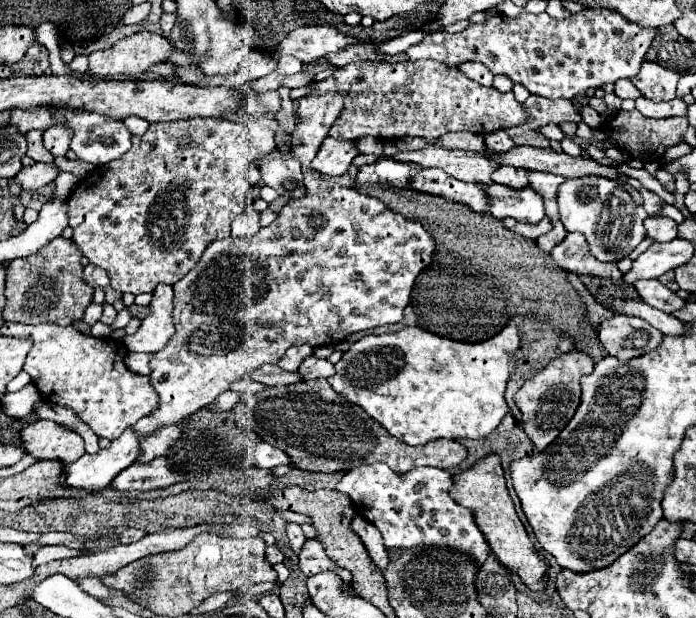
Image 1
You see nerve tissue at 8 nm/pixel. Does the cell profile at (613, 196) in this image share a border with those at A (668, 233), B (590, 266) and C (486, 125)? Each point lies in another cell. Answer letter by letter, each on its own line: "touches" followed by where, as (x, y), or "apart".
A: touches (644, 227)
B: touches (589, 247)
C: apart

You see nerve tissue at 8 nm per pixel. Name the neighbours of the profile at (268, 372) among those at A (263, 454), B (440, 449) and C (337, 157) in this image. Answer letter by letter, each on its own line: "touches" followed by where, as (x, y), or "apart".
A: apart
B: touches (284, 385)
C: apart

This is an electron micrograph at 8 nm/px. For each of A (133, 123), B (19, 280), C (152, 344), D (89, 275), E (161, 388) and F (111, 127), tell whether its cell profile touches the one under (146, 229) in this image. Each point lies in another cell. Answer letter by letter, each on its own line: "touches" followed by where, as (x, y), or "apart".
A: touches (143, 133)
B: touches (77, 247)
C: touches (161, 283)
D: touches (102, 269)
E: touches (200, 257)
F: touches (120, 156)

